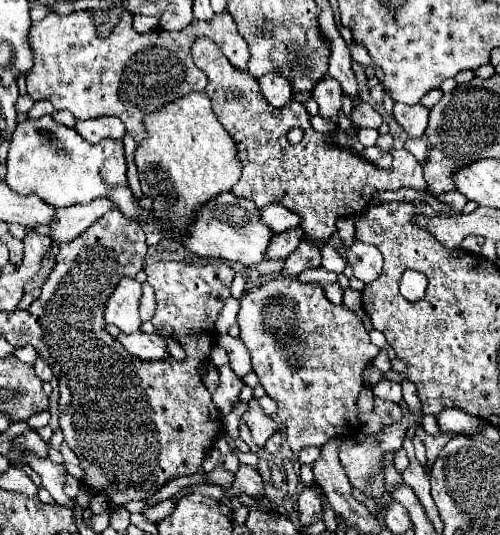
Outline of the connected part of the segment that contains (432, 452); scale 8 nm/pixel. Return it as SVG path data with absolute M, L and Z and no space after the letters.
M421 426L416 427L416 435L422 440L426 448L427 465L425 467L426 473L431 472L432 464L436 461L441 450L443 450L445 444L453 437L455 434L445 434L440 433L438 435L430 435Z

